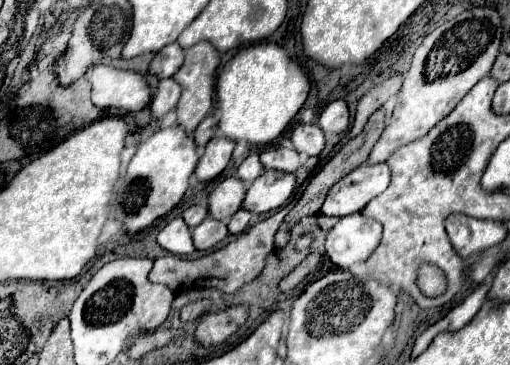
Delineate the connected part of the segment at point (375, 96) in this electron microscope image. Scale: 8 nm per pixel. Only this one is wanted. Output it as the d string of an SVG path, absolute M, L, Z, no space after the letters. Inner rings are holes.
M394 76L394 78L390 78L390 80L386 80L386 82L378 84L378 86L374 86L370 92L366 92L366 94L360 98L360 102L358 102L356 118L354 118L352 128L346 132L346 140L350 140L350 138L354 138L356 134L360 134L362 128L364 128L364 124L368 122L368 118L370 118L378 108L382 108L382 104L384 104L390 96L396 96L398 90L400 90L400 86L402 86L402 76Z

